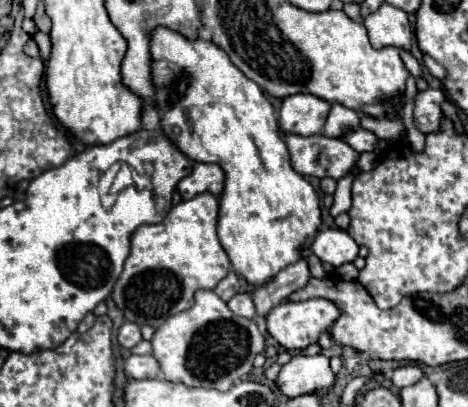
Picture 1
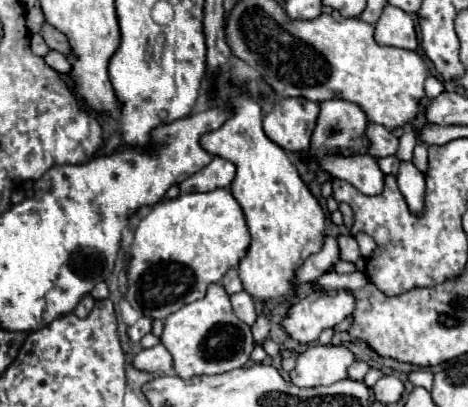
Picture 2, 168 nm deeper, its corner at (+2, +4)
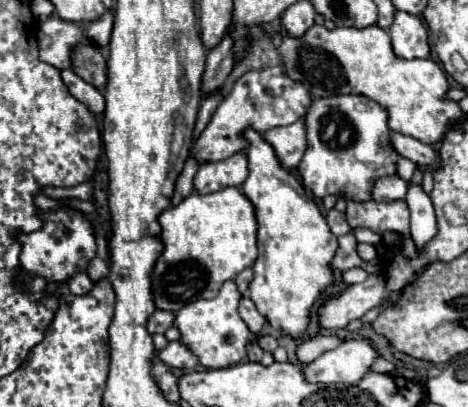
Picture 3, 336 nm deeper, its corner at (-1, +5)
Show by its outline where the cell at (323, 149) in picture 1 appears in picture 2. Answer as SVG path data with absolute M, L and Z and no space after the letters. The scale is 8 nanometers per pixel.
M364 154L364 156L328 156L322 160L322 168L332 174L332 178L342 178L358 188L366 196L376 196L384 190L384 172L378 168L378 162Z

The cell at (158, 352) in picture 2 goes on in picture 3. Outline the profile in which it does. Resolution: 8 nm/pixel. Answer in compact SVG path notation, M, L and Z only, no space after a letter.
M179 341L167 343L165 349L157 351L157 357L171 369L187 369L193 371L197 365L197 357Z

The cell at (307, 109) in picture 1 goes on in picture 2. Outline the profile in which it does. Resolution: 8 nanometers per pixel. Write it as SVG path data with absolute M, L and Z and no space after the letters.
M306 98L278 100L264 116L266 136L290 154L306 152L318 118L318 104Z

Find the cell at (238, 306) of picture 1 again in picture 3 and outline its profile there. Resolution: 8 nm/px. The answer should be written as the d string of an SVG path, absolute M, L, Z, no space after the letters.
M243 295L241 301L239 301L239 315L247 323L247 327L251 329L251 333L259 333L261 331L261 327L265 323L265 317L257 311L255 303L247 295Z

